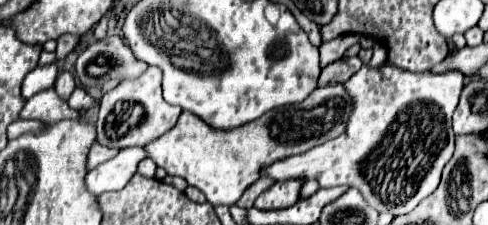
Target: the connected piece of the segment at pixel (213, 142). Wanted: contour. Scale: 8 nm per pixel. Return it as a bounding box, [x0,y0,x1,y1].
[144,83,354,205]

